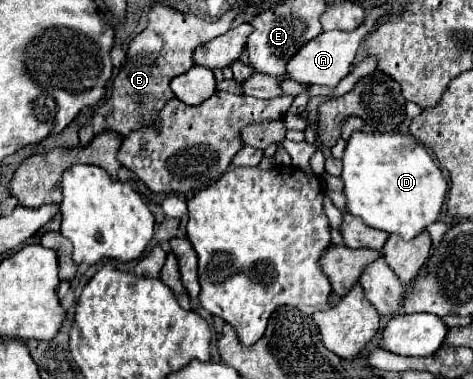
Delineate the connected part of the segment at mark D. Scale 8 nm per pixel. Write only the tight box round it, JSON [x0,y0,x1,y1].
[343,132,447,240]

